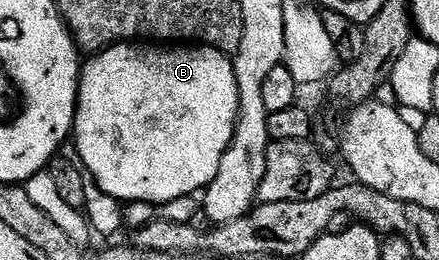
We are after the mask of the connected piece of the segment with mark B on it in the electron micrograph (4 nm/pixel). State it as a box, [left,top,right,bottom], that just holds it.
[72,43,240,207]

